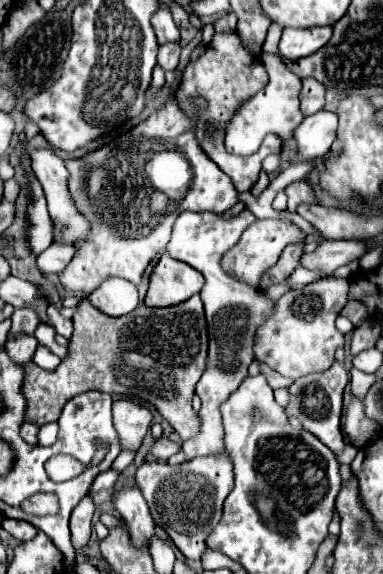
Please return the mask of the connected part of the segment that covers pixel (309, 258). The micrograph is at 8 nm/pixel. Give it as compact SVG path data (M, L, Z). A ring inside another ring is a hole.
M330 240L318 244L310 254L302 256L300 266L306 270L318 270L322 276L330 276L336 268L348 264L354 258L360 258L366 252L362 242L354 240Z

